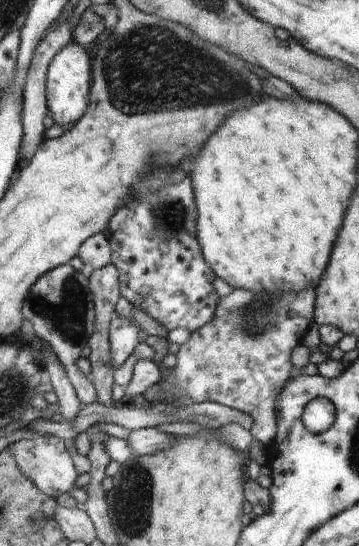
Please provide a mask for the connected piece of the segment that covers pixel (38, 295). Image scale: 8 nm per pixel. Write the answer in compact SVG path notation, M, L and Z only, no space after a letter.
M70 263L57 266L33 286L23 306L25 320L33 323L35 334L45 342L51 342L51 346L61 356L73 381L73 386L77 390L77 396L81 398L84 405L99 402L94 381L87 378L77 365L77 359L82 356L83 349L89 344L96 331L97 312L91 288L91 276L94 271L93 267L86 266L83 270L76 270Z

